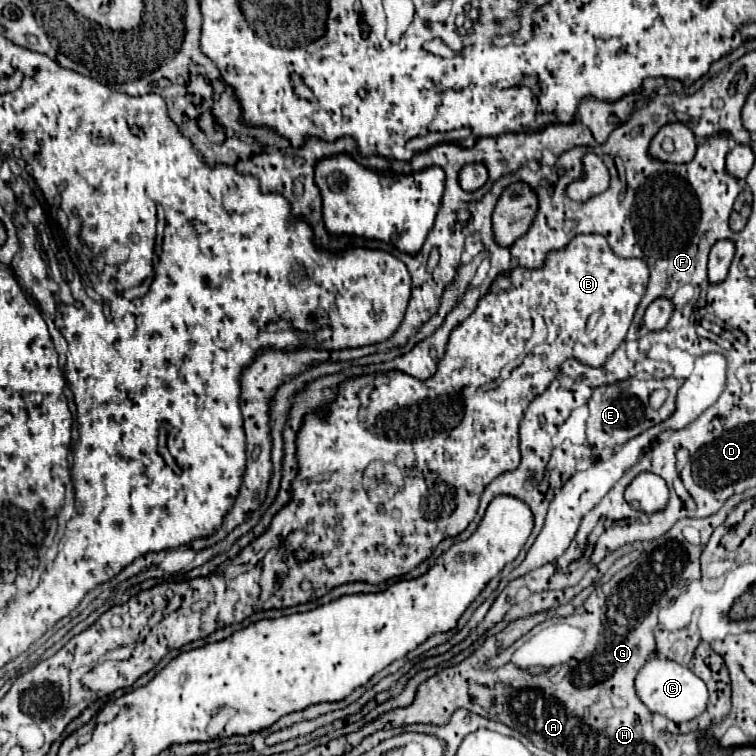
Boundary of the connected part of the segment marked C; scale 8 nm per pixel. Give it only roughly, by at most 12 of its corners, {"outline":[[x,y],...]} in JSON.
{"outline":[[670,659],[638,671],[636,693],[672,721],[698,717],[708,689]]}

